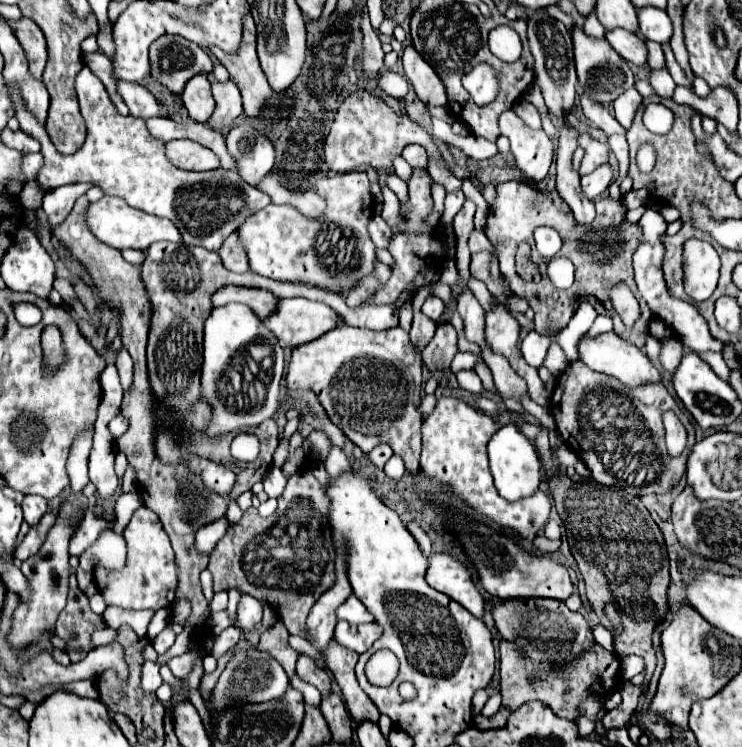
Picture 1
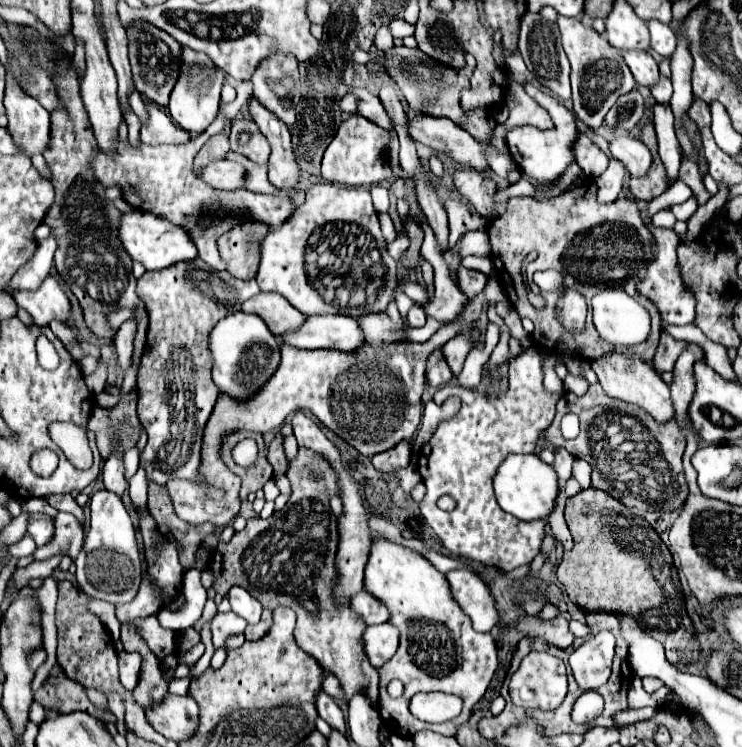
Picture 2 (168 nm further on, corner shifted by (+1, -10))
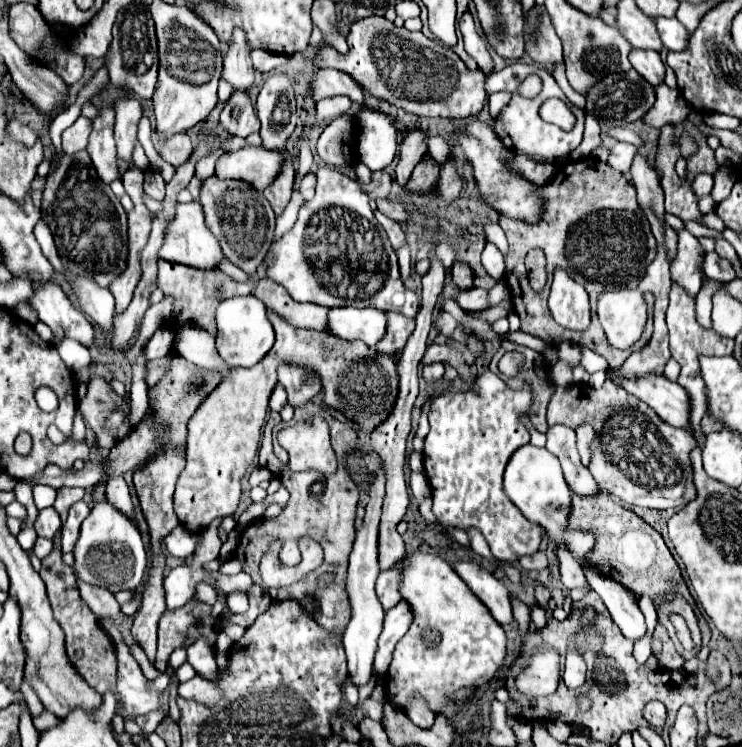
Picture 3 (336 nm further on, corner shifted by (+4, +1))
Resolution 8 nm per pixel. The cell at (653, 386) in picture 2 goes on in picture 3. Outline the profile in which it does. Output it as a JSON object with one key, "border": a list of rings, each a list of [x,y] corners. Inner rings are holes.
{"border":[[[644,376],[640,380],[622,380],[622,388],[646,402],[664,422],[676,428],[692,428],[688,392],[664,376]]]}

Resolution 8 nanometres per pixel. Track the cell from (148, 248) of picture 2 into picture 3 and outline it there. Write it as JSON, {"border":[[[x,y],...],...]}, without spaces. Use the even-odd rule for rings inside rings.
{"border":[[[198,200],[176,206],[176,218],[168,226],[168,232],[164,236],[164,244],[160,250],[160,258],[168,262],[176,262],[176,264],[186,264],[192,268],[204,268],[204,270],[216,270],[220,262],[224,260],[224,254],[216,236],[212,236],[212,232],[208,230],[204,222],[204,212]]]}

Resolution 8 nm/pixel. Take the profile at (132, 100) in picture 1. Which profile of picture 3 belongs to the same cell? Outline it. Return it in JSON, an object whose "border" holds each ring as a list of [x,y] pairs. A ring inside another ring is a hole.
{"border":[[[186,134],[172,136],[162,146],[162,158],[168,160],[172,166],[184,164],[190,158],[190,154],[192,154],[192,144],[190,144],[190,138]]]}

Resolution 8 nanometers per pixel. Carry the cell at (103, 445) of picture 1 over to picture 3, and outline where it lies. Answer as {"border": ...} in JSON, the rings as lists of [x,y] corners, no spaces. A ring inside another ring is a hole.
{"border":[[[98,500],[90,516],[84,520],[80,540],[74,548],[74,558],[76,570],[84,582],[106,588],[112,594],[120,590],[136,590],[142,584],[148,566],[148,556],[140,532],[118,508],[112,508],[112,504],[106,500]]]}

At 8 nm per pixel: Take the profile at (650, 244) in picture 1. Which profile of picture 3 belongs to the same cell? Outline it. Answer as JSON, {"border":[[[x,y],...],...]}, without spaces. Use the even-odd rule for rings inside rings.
{"border":[[[688,230],[678,232],[678,256],[670,266],[670,276],[692,296],[698,294],[704,278],[704,248]]]}

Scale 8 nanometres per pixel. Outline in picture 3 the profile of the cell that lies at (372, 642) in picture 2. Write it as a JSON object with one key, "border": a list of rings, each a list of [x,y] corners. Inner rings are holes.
{"border":[[[400,600],[394,608],[390,608],[384,616],[384,630],[380,634],[378,640],[378,650],[376,650],[376,658],[374,658],[374,668],[378,670],[378,676],[382,678],[388,672],[390,660],[392,660],[392,652],[398,644],[398,640],[408,632],[410,624],[412,624],[412,610],[408,606],[406,600]]]}

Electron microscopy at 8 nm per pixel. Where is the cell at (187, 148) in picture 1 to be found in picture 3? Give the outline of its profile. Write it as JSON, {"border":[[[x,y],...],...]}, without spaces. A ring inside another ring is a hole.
{"border":[[[242,148],[234,154],[222,154],[216,162],[216,176],[244,180],[256,190],[268,188],[280,174],[284,156],[280,152],[268,152],[264,148]]]}

